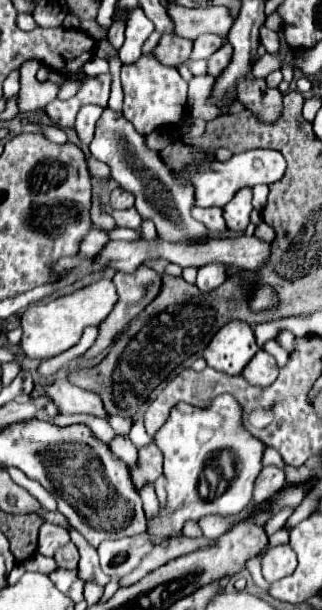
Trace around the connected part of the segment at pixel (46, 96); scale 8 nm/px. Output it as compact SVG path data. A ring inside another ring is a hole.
M35 59L20 67L22 87L18 93L18 109L20 113L34 113L36 109L46 107L58 95L58 85L54 83L38 83L36 79L39 62Z

